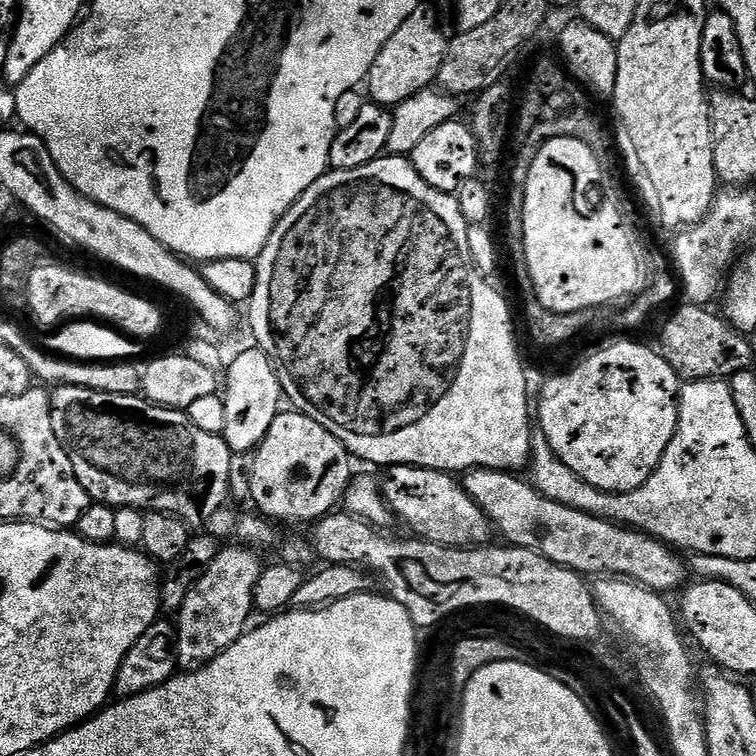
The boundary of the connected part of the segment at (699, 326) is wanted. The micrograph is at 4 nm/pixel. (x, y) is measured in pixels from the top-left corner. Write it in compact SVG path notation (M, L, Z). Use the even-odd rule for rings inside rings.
M687 302L681 305L661 326L658 343L660 355L681 381L722 380L753 367L751 339L745 333L736 331L723 315L708 312L712 310L707 307Z

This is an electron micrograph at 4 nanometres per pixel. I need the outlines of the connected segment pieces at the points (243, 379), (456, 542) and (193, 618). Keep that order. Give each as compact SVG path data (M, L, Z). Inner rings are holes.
M255 346L238 353L228 368L228 381L225 384L223 381L222 395L226 406L226 426L222 435L228 448L234 454L259 448L266 438L266 430L270 430L270 422L274 422L282 410L280 380L276 376L272 359Z
M409 464L389 467L382 476L382 491L388 508L397 521L413 528L419 539L444 548L484 546L494 536L492 523L482 509L472 501L463 483L455 475Z
M221 547L210 566L206 566L202 578L198 578L190 594L186 594L186 602L182 602L174 620L176 663L181 669L206 667L211 660L218 658L218 654L230 650L249 627L248 619L254 616L254 590L258 586L262 563L251 547L239 547Z

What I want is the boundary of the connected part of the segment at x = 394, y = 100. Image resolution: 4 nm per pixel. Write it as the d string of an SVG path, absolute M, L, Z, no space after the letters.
M422 6L394 30L394 38L382 46L374 66L370 66L366 81L371 103L395 106L414 98L422 90L433 87L440 75L440 67L448 52L449 37L440 29L440 16L434 9Z

